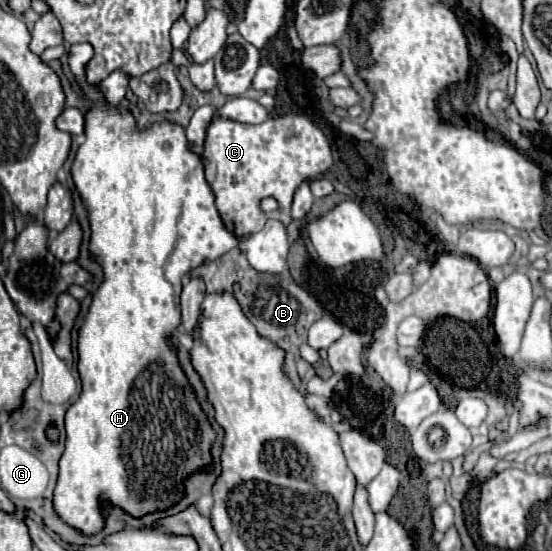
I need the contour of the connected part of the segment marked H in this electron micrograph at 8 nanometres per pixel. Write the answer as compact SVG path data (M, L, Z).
M77 43L77 45L71 45L71 51L69 51L69 67L71 71L81 79L81 85L85 89L85 97L89 101L93 101L91 105L91 111L87 113L87 123L85 123L85 135L87 135L87 141L79 147L77 151L77 159L73 161L73 167L71 167L71 173L73 173L73 181L75 181L75 187L77 191L81 193L83 201L85 201L85 207L89 211L89 221L91 221L91 253L95 253L97 261L103 265L103 273L105 273L105 281L103 285L97 289L97 293L93 295L93 303L89 307L89 313L85 317L85 323L83 327L79 329L79 343L77 343L77 351L79 351L79 363L77 363L77 369L79 369L79 375L81 375L81 385L83 385L83 391L79 395L79 399L67 409L65 413L65 431L67 431L67 439L65 439L65 453L59 461L59 481L57 481L57 487L55 487L55 497L53 497L53 507L55 511L71 525L71 527L77 527L81 529L85 535L93 535L97 533L101 527L103 527L103 515L99 511L99 505L101 501L111 501L115 505L119 505L121 509L125 509L127 513L135 515L135 517L141 517L145 513L151 513L155 509L167 509L171 503L179 501L181 495L183 495L183 475L189 475L193 473L197 467L203 467L203 465L209 465L211 463L211 455L209 455L209 447L215 439L215 431L211 429L209 421L205 419L189 383L187 383L187 377L183 373L183 369L179 367L179 361L173 353L173 349L165 343L165 337L167 333L173 333L181 321L181 311L179 311L179 293L181 293L181 279L183 275L201 265L203 261L213 261L221 255L225 255L227 251L231 251L235 245L237 245L237 237L225 229L223 221L221 221L221 215L217 215L219 211L215 209L215 199L213 199L213 191L209 187L209 183L205 181L205 173L203 173L203 163L201 159L191 153L187 149L187 141L185 141L185 129L179 127L179 125L173 125L169 121L163 121L163 123L155 123L151 125L145 133L139 133L137 131L137 125L135 125L135 119L131 115L121 115L117 109L111 109L103 103L101 99L101 93L89 85L85 81L85 63L93 57L93 47L91 43Z

